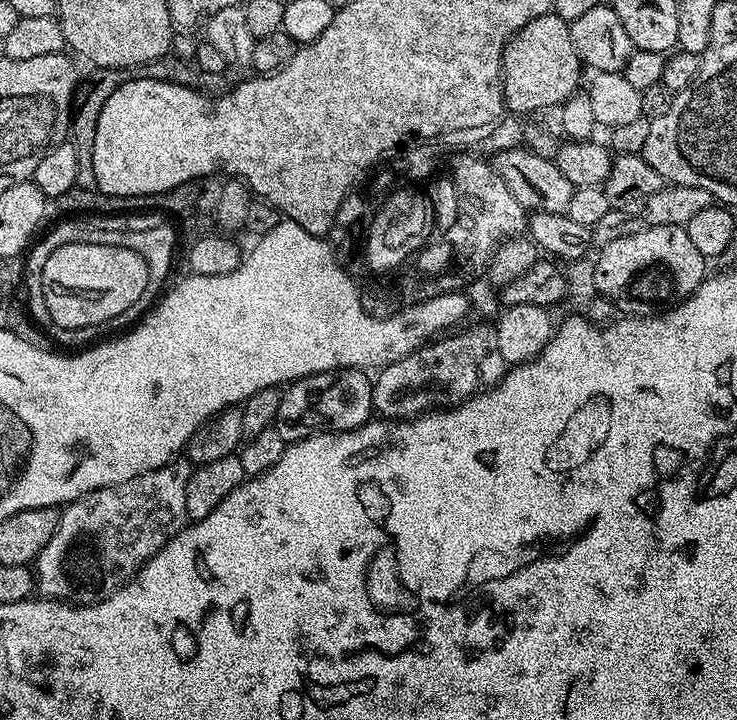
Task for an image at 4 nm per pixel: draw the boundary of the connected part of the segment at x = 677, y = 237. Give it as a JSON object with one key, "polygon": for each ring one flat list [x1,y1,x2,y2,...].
{"polygon":[[654,226,625,236,599,249,594,280,598,292,629,317,654,316,680,304,706,279,706,257,698,254,684,226]]}

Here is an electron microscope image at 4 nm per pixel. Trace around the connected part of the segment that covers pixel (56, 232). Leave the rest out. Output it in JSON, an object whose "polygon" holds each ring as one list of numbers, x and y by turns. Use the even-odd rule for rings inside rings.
{"polygon":[[93,212,79,213,57,221,53,225,55,227,40,242,39,240,35,241,26,252,22,288,28,291,28,304,26,303,26,308,32,319,40,326,52,324,50,310,46,306,46,298,42,294,42,266,46,266,46,258,50,258,50,254,54,254,54,250,58,250,58,246,82,244,123,246,142,255,148,270,146,290,142,292,141,297,129,309,124,310,115,318,110,318,104,326,107,331,114,330,113,332,120,332,137,323,153,307,157,296,165,287,164,282,172,266,176,234,173,226,164,217,166,216,158,212,114,214]]}

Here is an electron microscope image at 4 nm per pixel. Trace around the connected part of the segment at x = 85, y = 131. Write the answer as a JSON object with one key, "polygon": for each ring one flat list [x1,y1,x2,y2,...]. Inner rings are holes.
{"polygon":[[169,54,160,59,154,59,150,63,140,64,138,67,99,68,94,72,95,75,92,78,88,94,82,104,80,105,79,103,77,105,70,125,72,143,75,146,75,153,78,154,77,187,88,190,95,189,93,142,98,126,98,117,101,114,102,107,106,104,106,99,110,98,111,94,114,94,118,86,122,86,132,80,168,81,174,85,186,85,188,87,195,85,198,75,197,71,190,64,188,66,184,61,174,56,174,54]]}

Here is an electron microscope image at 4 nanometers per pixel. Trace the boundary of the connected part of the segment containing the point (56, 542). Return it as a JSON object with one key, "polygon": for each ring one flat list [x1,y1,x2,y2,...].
{"polygon":[[177,458,158,470,138,474,126,482,87,492,79,500,73,500,60,513,58,530,54,538,34,561,34,584,41,597,49,600,63,600,73,606,97,604,107,596,113,596,123,584,129,584,142,565,166,542,170,542,189,523,186,514,186,486,190,482,194,465,187,458]]}

